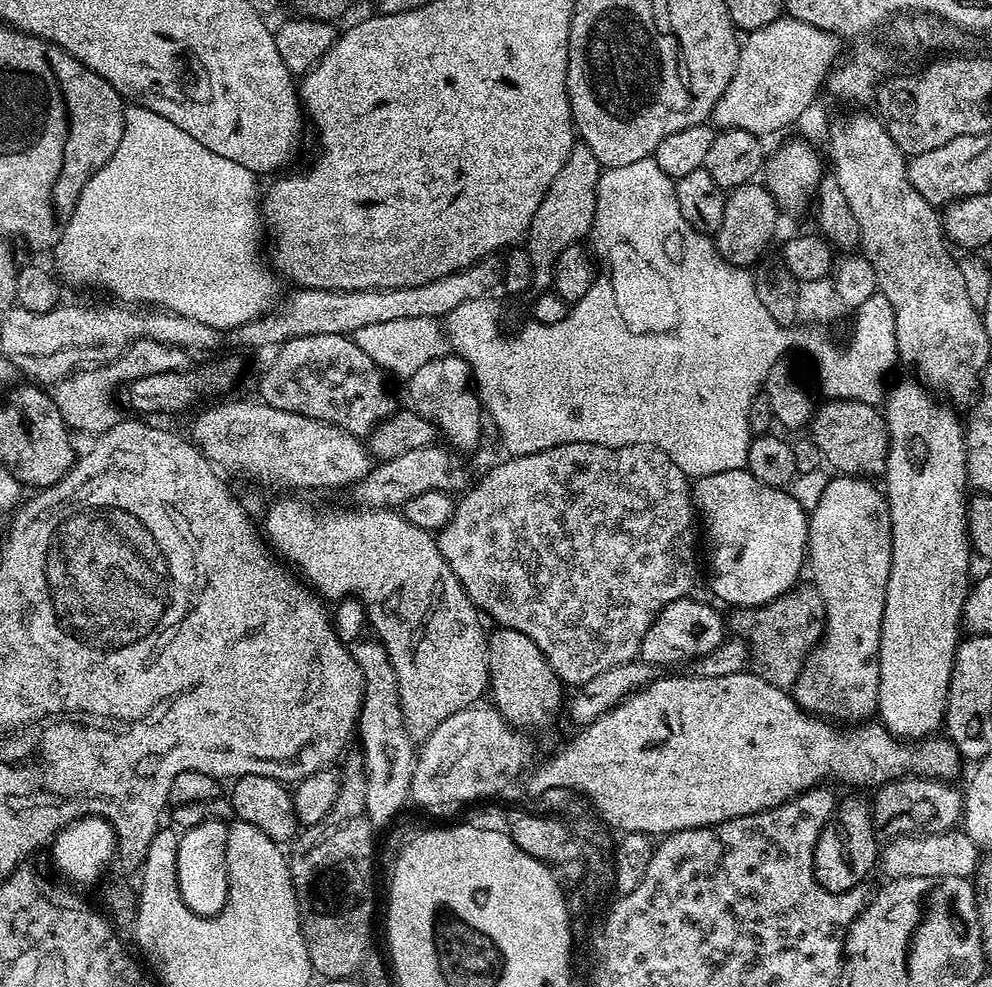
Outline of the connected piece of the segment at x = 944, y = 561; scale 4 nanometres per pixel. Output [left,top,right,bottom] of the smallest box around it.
[878,379,974,742]

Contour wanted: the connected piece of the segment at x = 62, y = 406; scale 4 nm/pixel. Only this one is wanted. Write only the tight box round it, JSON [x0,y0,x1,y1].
[54,340,190,434]

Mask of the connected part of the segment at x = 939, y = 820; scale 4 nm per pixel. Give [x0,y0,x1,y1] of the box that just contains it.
[871,778,964,842]

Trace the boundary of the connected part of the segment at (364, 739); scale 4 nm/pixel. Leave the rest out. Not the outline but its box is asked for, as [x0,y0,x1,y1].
[335,598,418,826]

